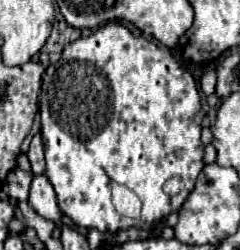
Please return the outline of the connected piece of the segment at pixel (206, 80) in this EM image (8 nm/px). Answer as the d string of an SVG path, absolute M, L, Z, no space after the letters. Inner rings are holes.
M216 71L204 73L202 79L200 79L200 89L202 89L202 93L204 93L206 97L214 93L214 85L216 85Z

